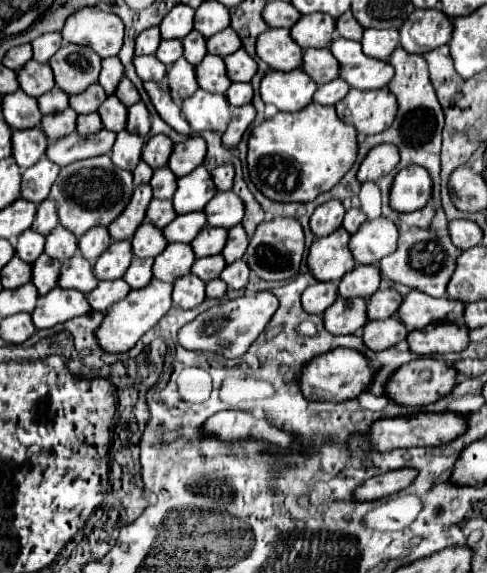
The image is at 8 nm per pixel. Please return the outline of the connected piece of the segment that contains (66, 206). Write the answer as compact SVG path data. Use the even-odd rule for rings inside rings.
M105 154L105 156L79 160L79 162L73 162L73 164L61 168L61 172L51 188L49 198L57 206L59 222L69 232L73 232L77 238L81 238L93 226L111 224L129 204L133 190L135 190L135 186L133 186L131 172L117 168L111 162L111 158Z

